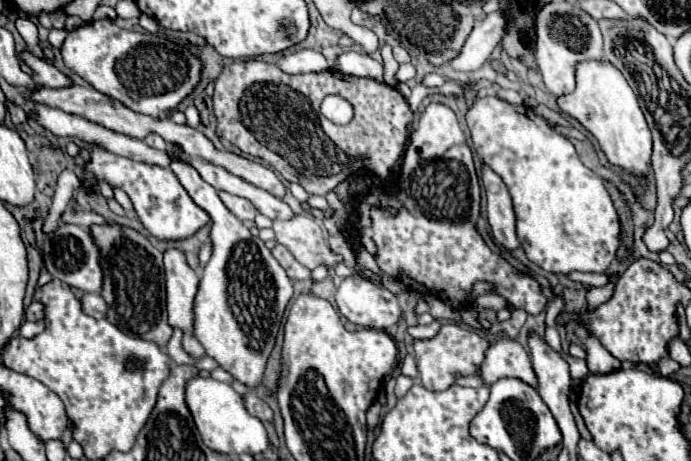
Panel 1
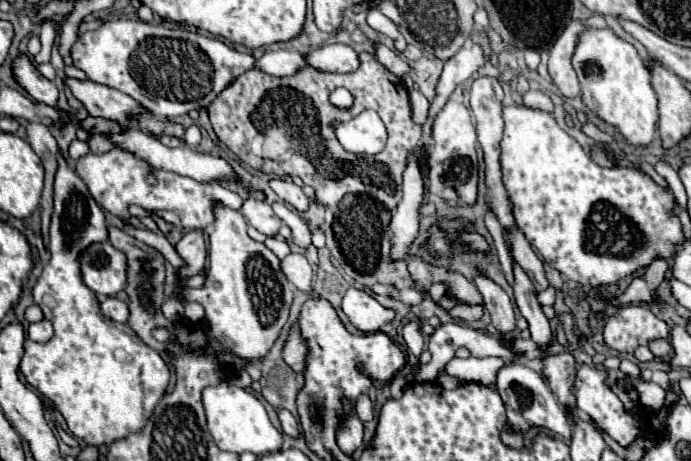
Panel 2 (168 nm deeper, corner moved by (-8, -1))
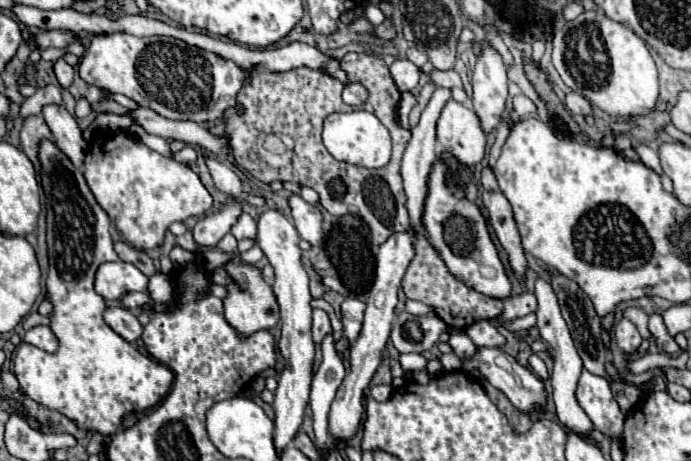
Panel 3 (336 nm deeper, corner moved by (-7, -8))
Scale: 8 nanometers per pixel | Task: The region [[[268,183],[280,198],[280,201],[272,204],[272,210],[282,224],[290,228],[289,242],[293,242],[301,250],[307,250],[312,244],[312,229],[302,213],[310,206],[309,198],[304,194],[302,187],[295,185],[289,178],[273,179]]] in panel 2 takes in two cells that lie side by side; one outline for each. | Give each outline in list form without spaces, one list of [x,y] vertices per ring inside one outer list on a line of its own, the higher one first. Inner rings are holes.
[[[289,178],[273,179],[269,180],[268,183],[273,192],[279,196],[280,202],[284,202],[298,213],[304,213],[310,206],[310,200],[304,194],[302,187],[295,185]]]
[[[280,201],[272,204],[272,210],[280,218],[282,224],[290,228],[289,242],[293,242],[301,250],[307,250],[312,244],[312,229],[302,213],[298,213],[298,211]]]

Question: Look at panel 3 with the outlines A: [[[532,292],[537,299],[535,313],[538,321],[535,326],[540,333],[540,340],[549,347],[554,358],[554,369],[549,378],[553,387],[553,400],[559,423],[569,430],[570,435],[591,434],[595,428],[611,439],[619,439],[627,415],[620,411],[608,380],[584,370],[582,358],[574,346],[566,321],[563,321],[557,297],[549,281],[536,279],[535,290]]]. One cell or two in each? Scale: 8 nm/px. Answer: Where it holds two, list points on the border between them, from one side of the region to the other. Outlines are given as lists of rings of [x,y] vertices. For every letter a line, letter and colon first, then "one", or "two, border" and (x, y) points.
A: two, border (583, 369), (576, 383), (575, 399), (593, 427)

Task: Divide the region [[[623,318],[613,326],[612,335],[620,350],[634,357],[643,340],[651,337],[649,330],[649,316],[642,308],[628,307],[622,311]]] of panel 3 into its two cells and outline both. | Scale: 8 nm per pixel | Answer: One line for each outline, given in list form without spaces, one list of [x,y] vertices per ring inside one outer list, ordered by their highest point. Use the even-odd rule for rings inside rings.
[[[630,306],[622,311],[622,315],[623,318],[629,319],[636,325],[643,340],[648,340],[651,337],[649,330],[649,316],[644,313],[642,308]]]
[[[626,318],[620,319],[613,326],[612,335],[623,353],[630,355],[631,358],[637,355],[643,338],[632,321]]]

